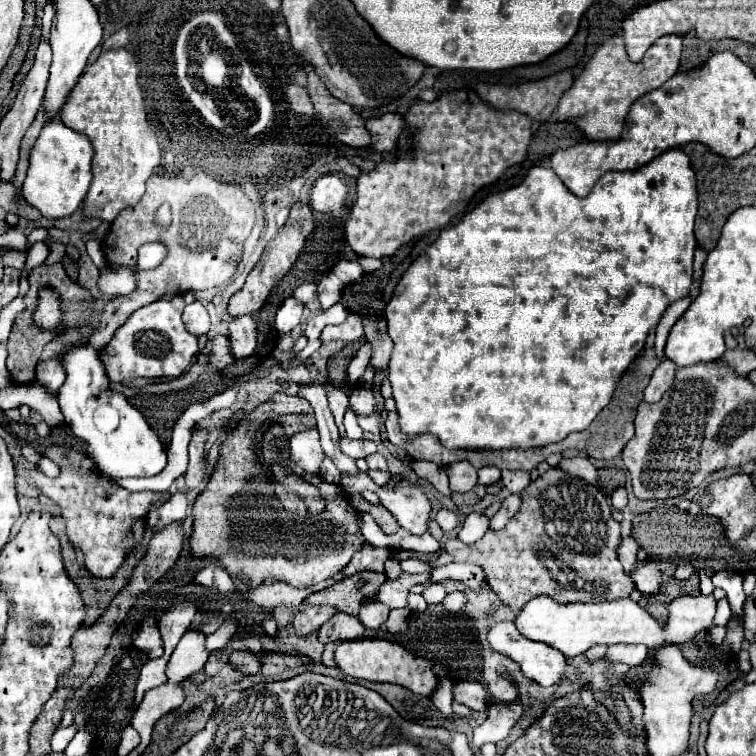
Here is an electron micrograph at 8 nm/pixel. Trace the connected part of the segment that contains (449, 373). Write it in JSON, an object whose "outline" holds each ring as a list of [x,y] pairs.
{"outline":[[[668,149],[662,155],[658,155],[656,159],[652,159],[650,163],[634,169],[634,171],[608,171],[606,175],[602,175],[598,179],[598,183],[592,187],[592,191],[586,197],[576,197],[574,193],[570,193],[566,189],[566,185],[560,181],[560,177],[550,169],[550,167],[532,167],[526,175],[526,179],[512,187],[512,189],[504,189],[504,191],[496,191],[492,195],[488,195],[484,201],[480,201],[472,211],[468,211],[460,223],[446,227],[440,237],[420,255],[416,257],[416,261],[408,267],[408,271],[400,277],[396,289],[394,289],[394,297],[388,301],[386,305],[386,321],[388,321],[388,335],[394,341],[394,351],[392,351],[392,359],[388,365],[388,379],[392,383],[394,389],[394,399],[396,399],[396,411],[398,411],[398,423],[400,429],[406,435],[420,435],[420,433],[432,433],[440,439],[440,443],[446,449],[510,449],[510,447],[544,447],[556,441],[562,441],[568,433],[572,431],[584,431],[594,419],[596,415],[610,403],[612,393],[622,377],[622,373],[628,369],[628,365],[634,361],[634,357],[644,349],[646,345],[646,337],[650,333],[650,329],[654,329],[664,311],[668,309],[668,305],[672,305],[674,301],[684,299],[690,293],[690,285],[692,285],[692,261],[694,261],[694,249],[696,249],[696,241],[694,241],[694,219],[696,219],[696,209],[698,209],[698,191],[696,191],[696,175],[690,167],[690,159],[682,149]]]}

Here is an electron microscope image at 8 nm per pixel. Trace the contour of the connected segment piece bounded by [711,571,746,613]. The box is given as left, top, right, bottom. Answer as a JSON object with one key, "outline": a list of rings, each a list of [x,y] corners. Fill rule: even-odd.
{"outline":[[[720,571],[720,573],[714,573],[711,579],[714,587],[726,591],[732,613],[742,613],[742,607],[746,601],[746,593],[742,589],[742,583],[744,583],[742,575],[736,571]]]}

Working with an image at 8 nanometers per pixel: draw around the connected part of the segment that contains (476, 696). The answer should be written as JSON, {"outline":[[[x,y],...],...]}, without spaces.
{"outline":[[[456,683],[454,685],[454,699],[472,711],[486,711],[488,709],[488,695],[480,683]]]}

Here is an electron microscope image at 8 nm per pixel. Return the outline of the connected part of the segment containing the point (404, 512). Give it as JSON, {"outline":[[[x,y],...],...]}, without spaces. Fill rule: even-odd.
{"outline":[[[402,487],[402,489],[378,489],[380,505],[386,507],[400,523],[402,529],[424,535],[428,531],[428,513],[430,501],[420,487]]]}

